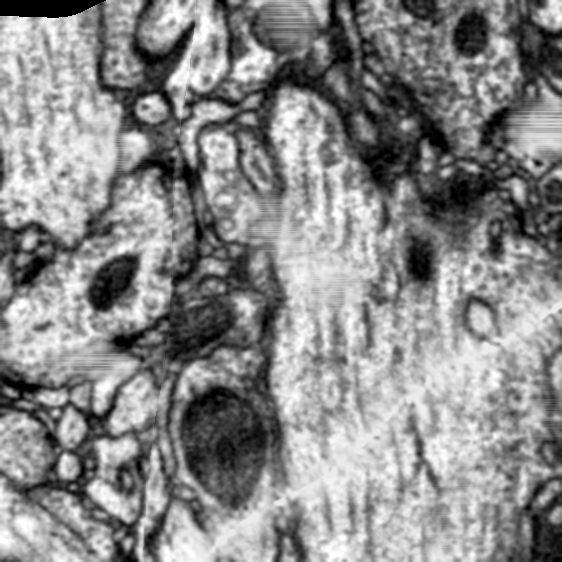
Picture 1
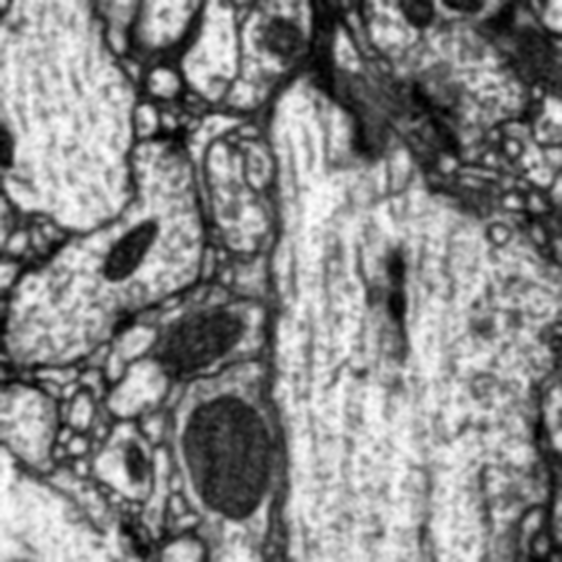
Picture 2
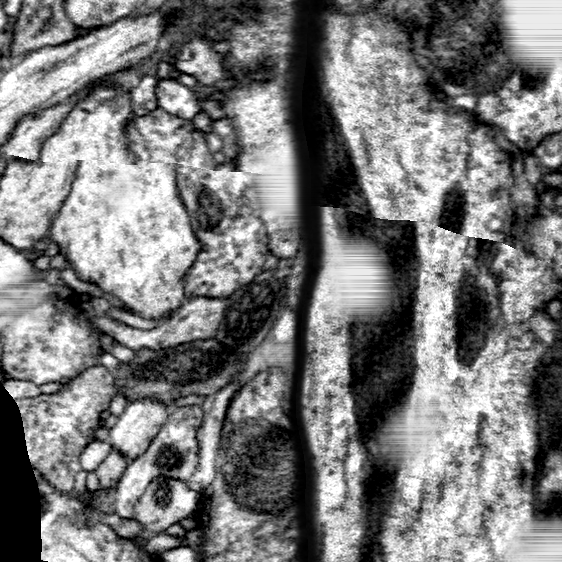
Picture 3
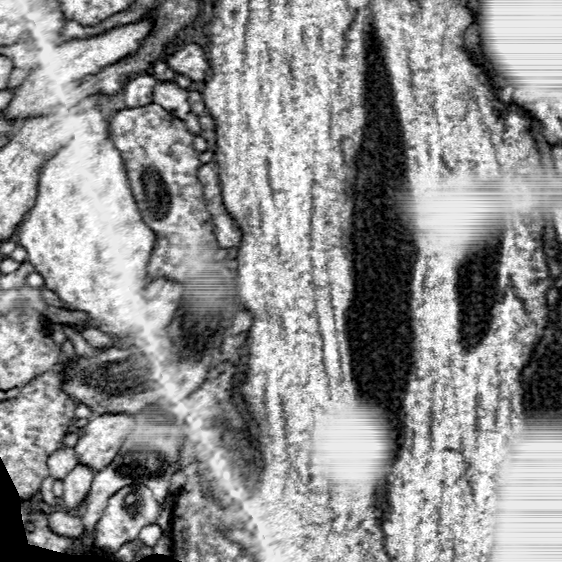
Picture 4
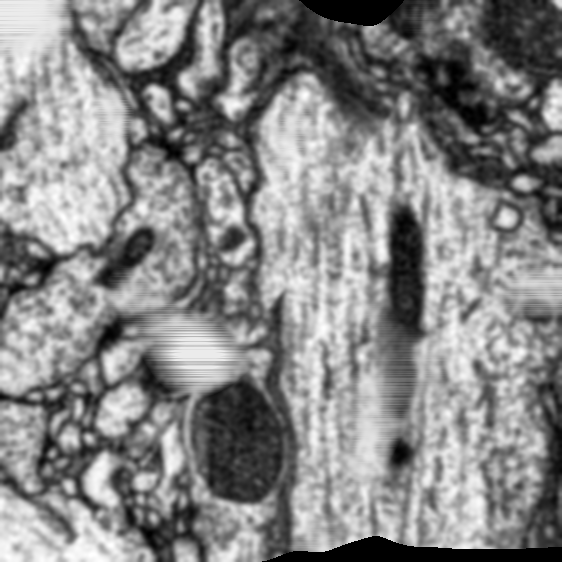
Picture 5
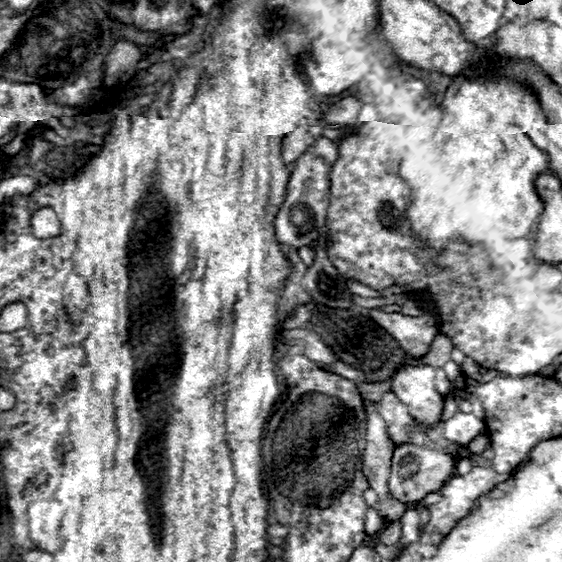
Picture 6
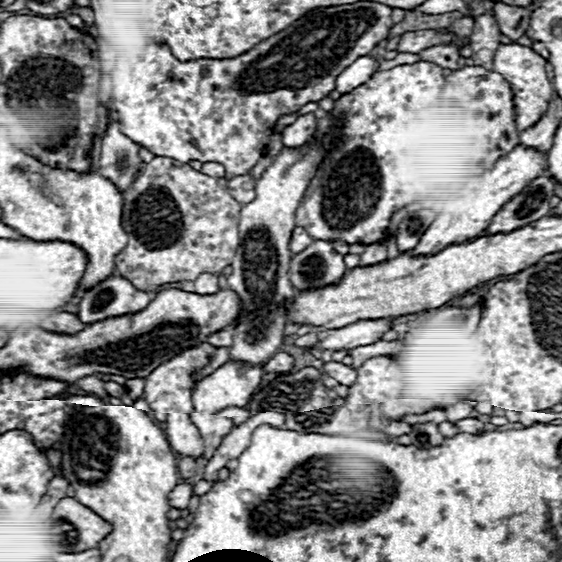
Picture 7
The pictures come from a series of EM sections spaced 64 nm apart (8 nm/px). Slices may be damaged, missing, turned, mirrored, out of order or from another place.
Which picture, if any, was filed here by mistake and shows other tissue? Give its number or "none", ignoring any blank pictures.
7

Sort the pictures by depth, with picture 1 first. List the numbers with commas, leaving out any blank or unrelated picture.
1, 2, 5, 6, 3, 4

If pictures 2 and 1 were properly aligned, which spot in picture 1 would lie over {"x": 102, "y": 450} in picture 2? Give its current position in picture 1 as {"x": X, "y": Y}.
{"x": 92, "y": 475}

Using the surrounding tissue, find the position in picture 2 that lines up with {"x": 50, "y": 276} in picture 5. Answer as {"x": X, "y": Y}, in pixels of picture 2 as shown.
{"x": 59, "y": 262}

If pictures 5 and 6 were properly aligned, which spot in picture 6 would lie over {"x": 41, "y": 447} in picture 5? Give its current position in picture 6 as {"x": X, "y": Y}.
{"x": 491, "y": 426}

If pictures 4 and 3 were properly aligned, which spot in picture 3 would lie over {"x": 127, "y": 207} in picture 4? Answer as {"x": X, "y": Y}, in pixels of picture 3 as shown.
{"x": 177, "y": 216}

